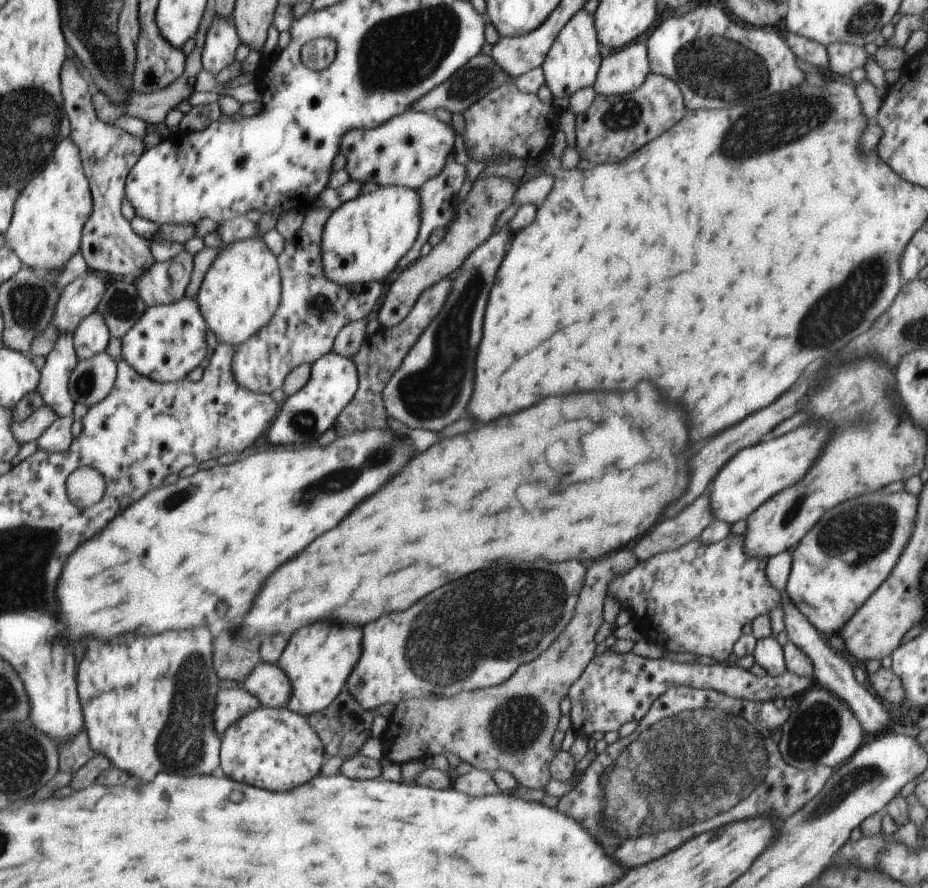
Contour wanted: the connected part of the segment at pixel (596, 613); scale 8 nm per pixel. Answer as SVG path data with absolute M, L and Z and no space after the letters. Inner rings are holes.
M618 550L612 556L596 560L587 569L584 586L578 595L574 616L564 632L542 652L538 664L524 664L502 686L484 688L480 692L464 692L450 698L406 699L395 706L385 730L384 757L402 765L438 754L456 754L476 770L494 773L506 770L518 785L543 788L549 783L549 764L555 757L552 738L560 722L560 704L572 684L580 678L595 657L595 634L604 622L604 598L614 578L628 574L638 566L632 550Z

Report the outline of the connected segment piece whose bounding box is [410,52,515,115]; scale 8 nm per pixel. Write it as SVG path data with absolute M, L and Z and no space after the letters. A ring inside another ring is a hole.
M480 52L460 68L459 71L456 71L448 80L440 84L440 86L436 86L436 88L430 90L428 94L422 96L420 100L416 100L416 102L410 106L410 109L432 115L434 110L444 108L451 112L451 114L456 114L457 112L463 114L469 106L472 106L476 101L484 98L486 94L492 92L495 88L514 82L515 79L512 78L512 76L508 76L504 70L501 70L491 55Z

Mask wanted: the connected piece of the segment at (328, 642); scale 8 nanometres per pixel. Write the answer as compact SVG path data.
M312 624L308 628L300 628L300 632L290 638L277 662L292 686L287 708L305 718L314 712L322 712L346 687L348 677L362 656L360 640L362 630L354 626Z

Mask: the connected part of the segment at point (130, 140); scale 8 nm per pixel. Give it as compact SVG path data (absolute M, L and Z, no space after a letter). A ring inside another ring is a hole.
M70 51L60 70L60 84L63 89L64 112L71 124L70 138L79 148L84 174L92 194L92 214L86 220L80 238L81 254L89 271L100 270L136 280L155 263L155 259L150 252L149 241L134 234L131 221L122 216L121 208L125 199L127 176L146 149L143 139L98 118L90 92L92 84L79 67L79 60Z

